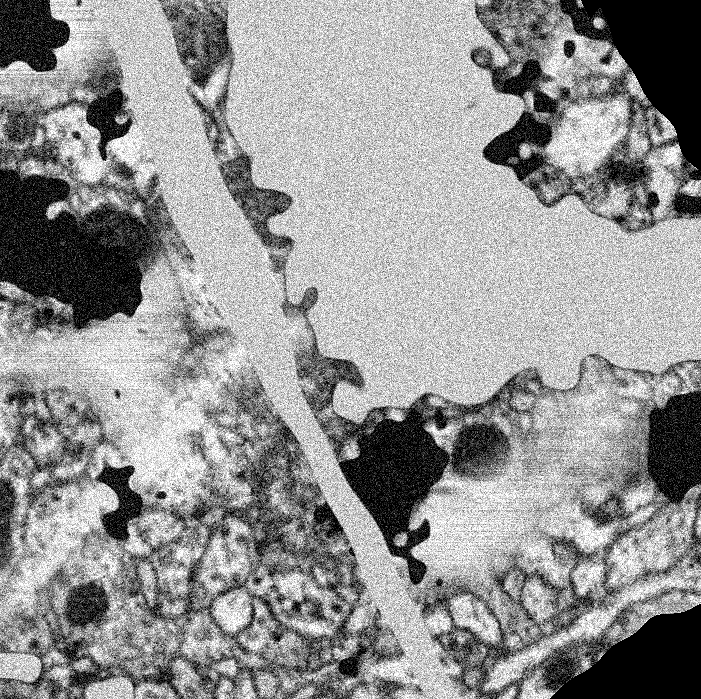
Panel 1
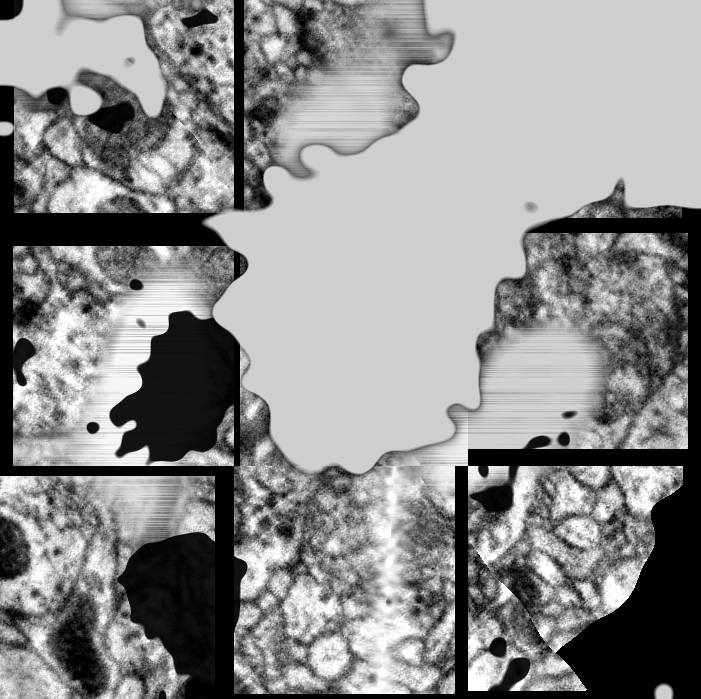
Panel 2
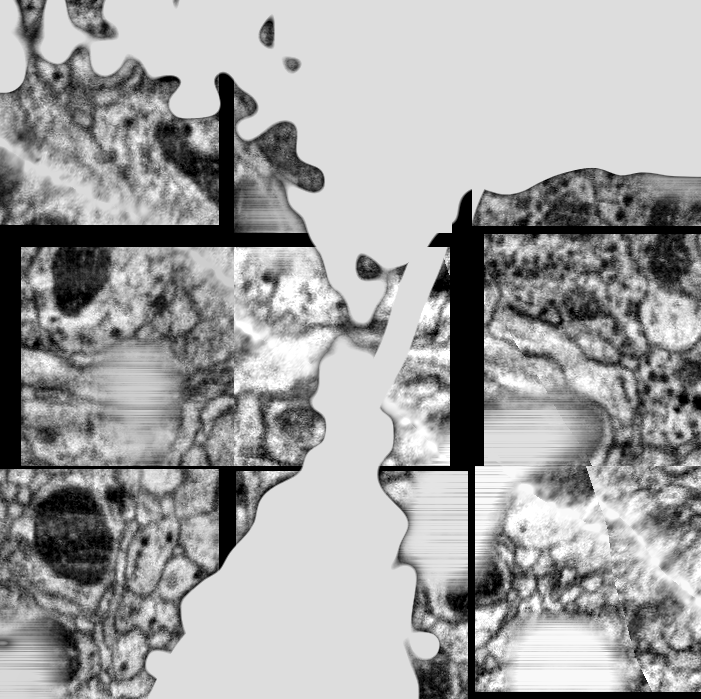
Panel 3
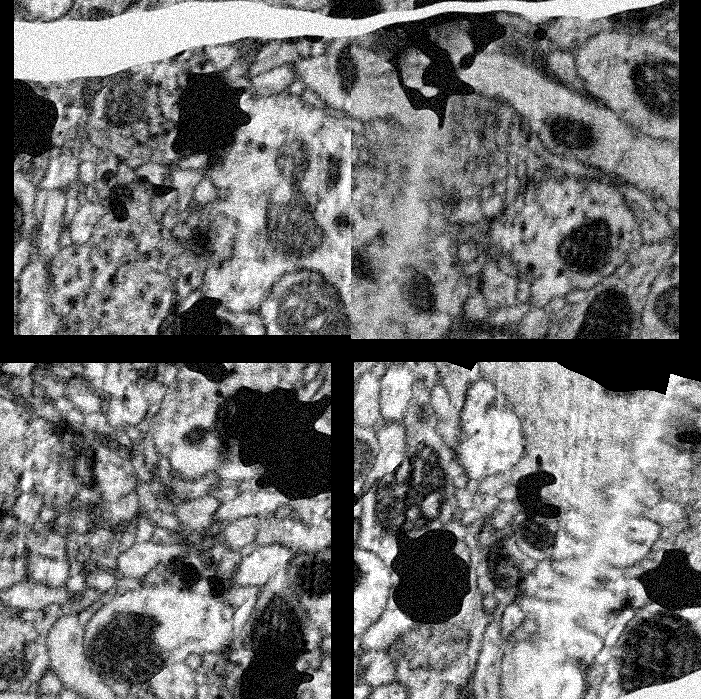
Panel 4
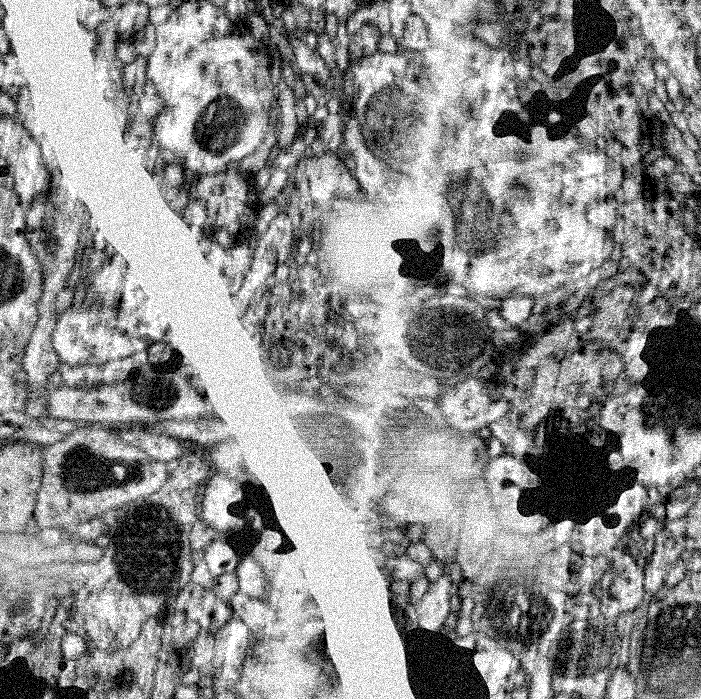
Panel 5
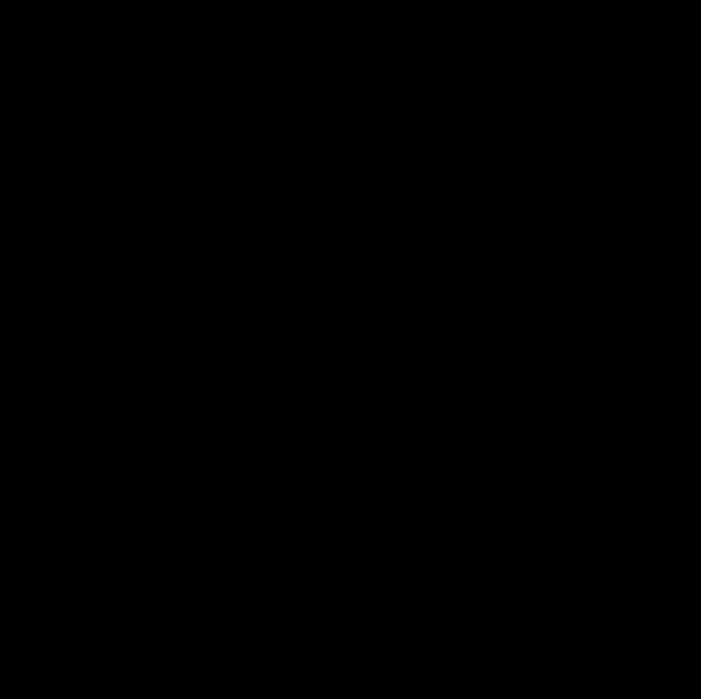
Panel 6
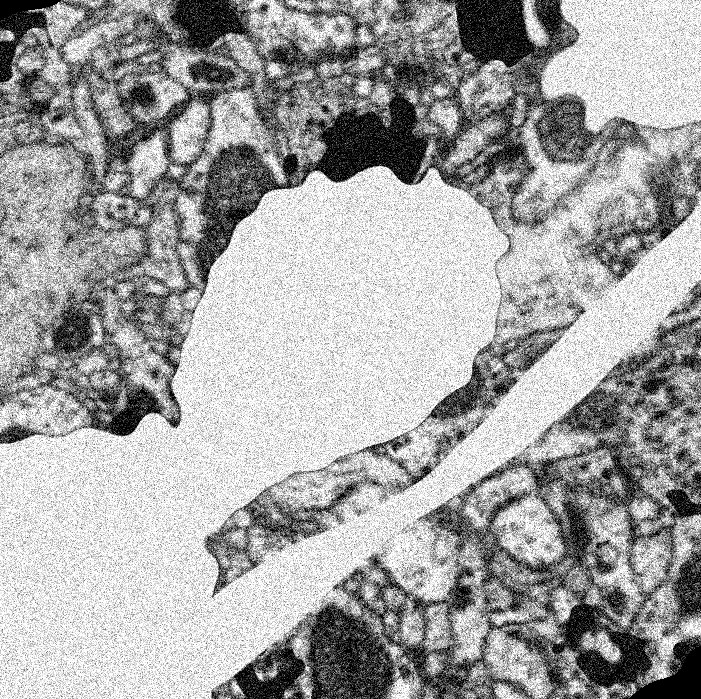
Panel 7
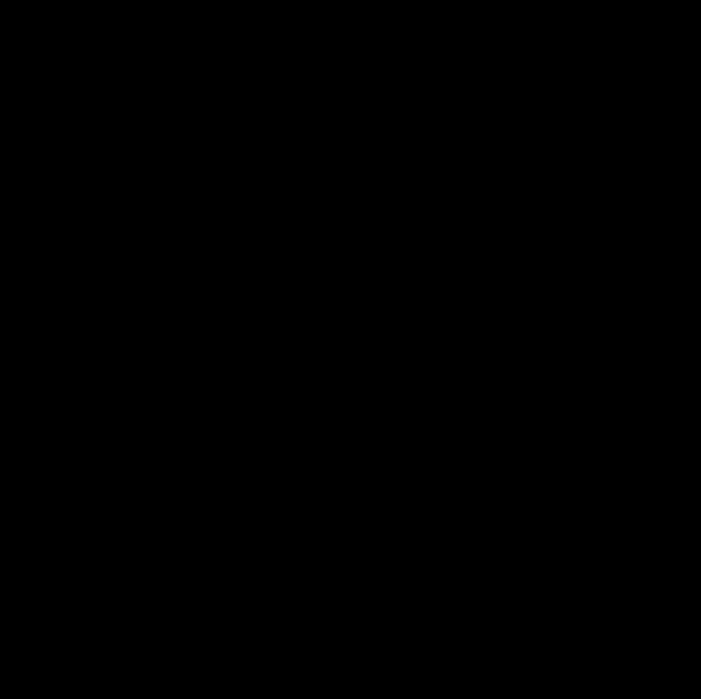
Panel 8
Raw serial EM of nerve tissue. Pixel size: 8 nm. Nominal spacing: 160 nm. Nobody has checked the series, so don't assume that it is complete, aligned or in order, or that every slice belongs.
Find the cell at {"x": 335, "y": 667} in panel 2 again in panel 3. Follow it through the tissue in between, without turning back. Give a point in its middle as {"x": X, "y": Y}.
{"x": 180, "y": 575}

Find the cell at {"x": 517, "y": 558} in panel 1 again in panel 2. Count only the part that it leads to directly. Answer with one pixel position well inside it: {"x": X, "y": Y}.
{"x": 570, "y": 500}

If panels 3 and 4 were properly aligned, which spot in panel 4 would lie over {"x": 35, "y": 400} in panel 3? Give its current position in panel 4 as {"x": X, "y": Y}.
{"x": 662, "y": 127}

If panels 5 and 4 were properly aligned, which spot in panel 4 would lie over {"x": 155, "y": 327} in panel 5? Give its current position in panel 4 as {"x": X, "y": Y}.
{"x": 547, "y": 207}

